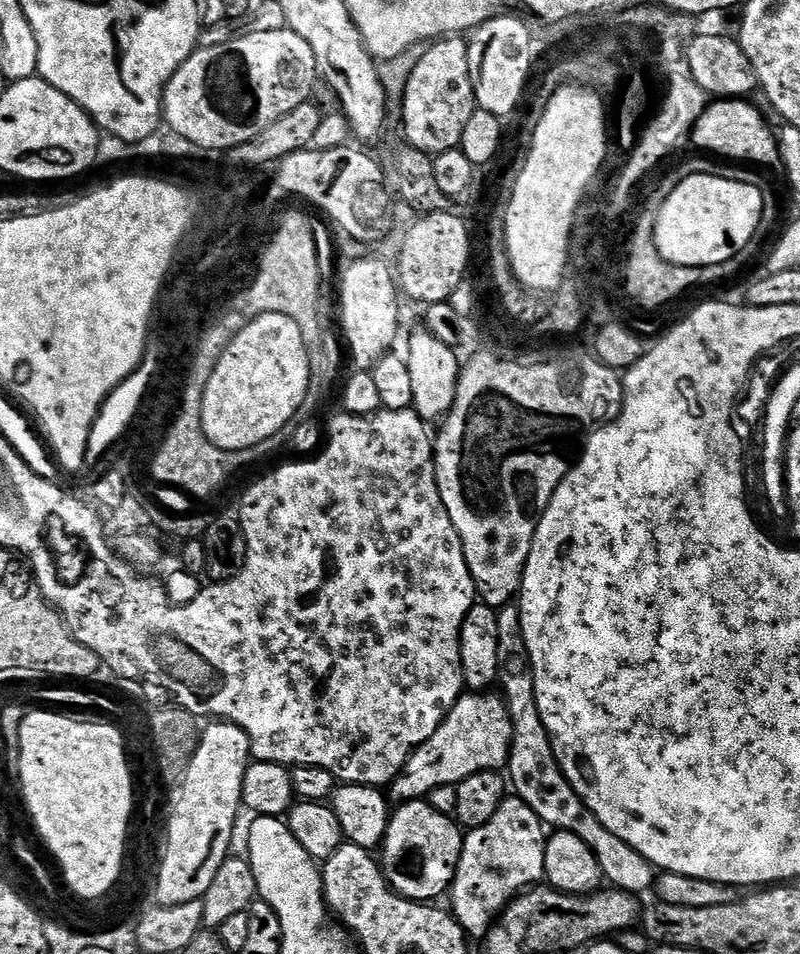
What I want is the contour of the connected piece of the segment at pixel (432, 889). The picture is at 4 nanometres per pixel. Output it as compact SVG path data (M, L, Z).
M423 799L410 800L388 817L378 863L388 881L389 888L406 900L436 902L440 895L452 887L452 879L458 866L464 836L459 823L452 816L438 814Z

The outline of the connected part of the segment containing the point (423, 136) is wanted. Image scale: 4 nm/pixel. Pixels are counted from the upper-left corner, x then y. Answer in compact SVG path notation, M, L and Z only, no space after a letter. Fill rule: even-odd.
M451 35L429 45L421 60L414 66L407 78L407 86L401 93L402 122L407 145L420 152L435 154L459 147L462 131L477 109L476 95L473 94L472 79L469 76L468 43L465 37Z

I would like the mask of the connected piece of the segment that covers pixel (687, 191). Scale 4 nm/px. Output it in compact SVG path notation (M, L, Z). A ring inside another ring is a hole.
M699 172L697 176L683 180L669 196L665 196L664 205L656 209L656 225L652 233L658 254L662 254L666 262L695 268L735 261L735 256L755 238L760 219L764 216L764 208L766 202L758 186L746 186L746 182L731 180L722 174Z

